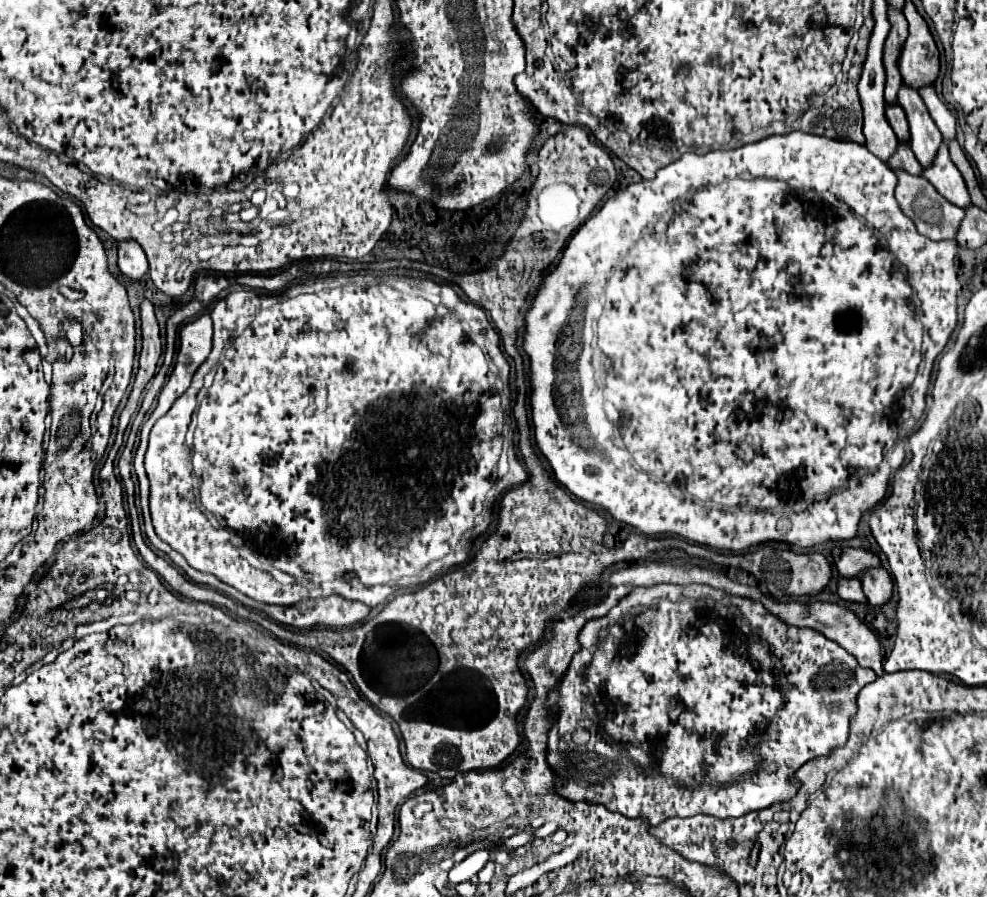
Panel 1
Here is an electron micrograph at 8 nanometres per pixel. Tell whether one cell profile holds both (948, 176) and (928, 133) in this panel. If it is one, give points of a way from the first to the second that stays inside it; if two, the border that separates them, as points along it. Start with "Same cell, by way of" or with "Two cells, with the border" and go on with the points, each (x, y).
Two cells, with the border (924, 169), (931, 168), (931, 165), (934, 165), (935, 157), (938, 156), (940, 146), (942, 145), (942, 142), (944, 142)

